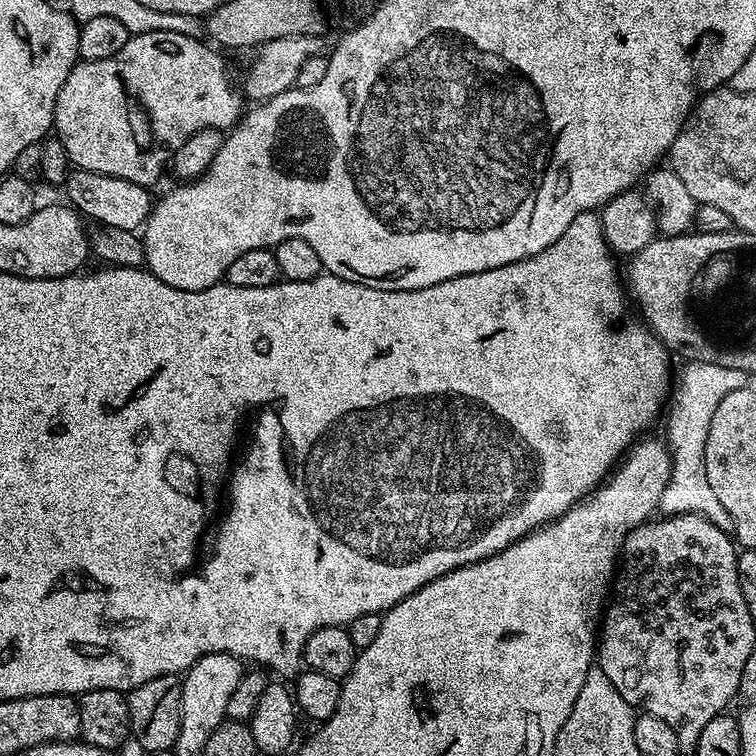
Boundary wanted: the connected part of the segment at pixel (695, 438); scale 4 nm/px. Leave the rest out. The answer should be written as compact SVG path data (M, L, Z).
M697 360L687 361L683 366L685 368L681 372L679 369L678 385L675 387L674 397L671 399L670 409L666 414L666 420L668 416L668 436L666 435L666 440L671 445L672 477L666 486L666 490L662 492L659 511L664 516L698 514L702 518L714 522L714 526L728 530L732 527L730 514L726 514L722 502L718 502L718 497L714 495L710 482L706 482L706 434L710 434L710 421L714 419L714 410L718 410L722 398L726 398L726 394L730 394L730 390L738 390L738 386L746 386L749 373L734 370L731 366L714 366L714 362L698 362Z

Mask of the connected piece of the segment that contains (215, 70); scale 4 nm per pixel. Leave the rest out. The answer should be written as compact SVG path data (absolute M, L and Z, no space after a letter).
M158 30L150 34L129 35L126 46L110 58L81 59L70 70L66 82L62 82L54 110L54 134L62 146L66 146L69 161L82 170L152 186L166 172L172 155L182 142L186 142L186 138L198 134L203 128L228 130L239 121L242 96L237 85L235 88L228 84L228 68L219 54L211 43L203 39L195 40L186 34Z

